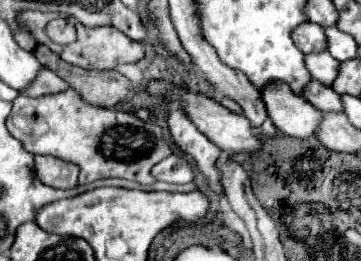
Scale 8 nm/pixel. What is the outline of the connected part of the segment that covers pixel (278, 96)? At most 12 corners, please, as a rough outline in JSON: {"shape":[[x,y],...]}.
{"shape":[[267,83],[263,103],[291,137],[313,135],[321,111],[285,83]]}

